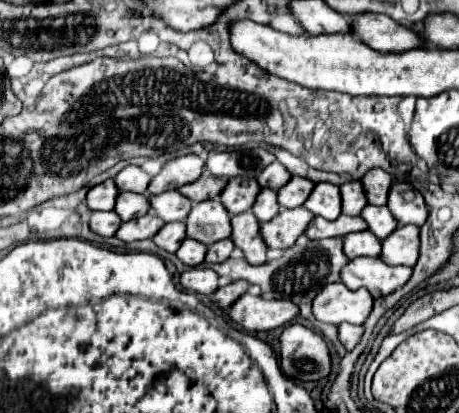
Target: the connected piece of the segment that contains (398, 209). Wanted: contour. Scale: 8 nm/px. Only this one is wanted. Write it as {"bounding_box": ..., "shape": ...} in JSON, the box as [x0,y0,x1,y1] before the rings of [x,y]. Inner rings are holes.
{"bounding_box":[388,181,428,225],"shape":[[[394,181],[392,189],[390,189],[390,195],[388,195],[388,209],[390,213],[396,217],[396,221],[400,225],[424,225],[426,217],[428,217],[428,211],[426,211],[426,203],[424,203],[424,197],[420,195],[418,189],[414,189],[414,201],[404,201],[402,199],[402,191],[398,191],[398,187],[402,187],[402,183]]]}

